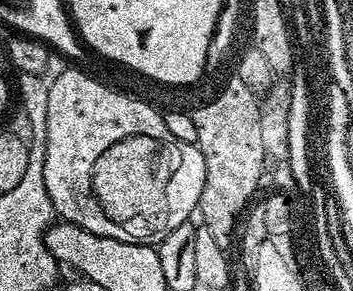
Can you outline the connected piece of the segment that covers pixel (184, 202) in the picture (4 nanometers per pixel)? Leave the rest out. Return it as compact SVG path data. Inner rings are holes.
M64 70L56 79L51 79L48 87L44 175L46 176L46 192L52 201L52 209L63 221L73 222L78 228L86 232L94 232L98 236L106 236L130 244L156 246L162 240L166 240L166 236L170 236L174 228L189 221L197 213L202 188L206 184L206 160L196 143L178 140L178 136L170 133L170 128L166 128L164 123L164 114L156 111L150 103L143 102L140 98L131 98L128 94L119 94L118 91L111 90L110 87L103 86L100 82L95 82L90 75L83 74L80 70Z

